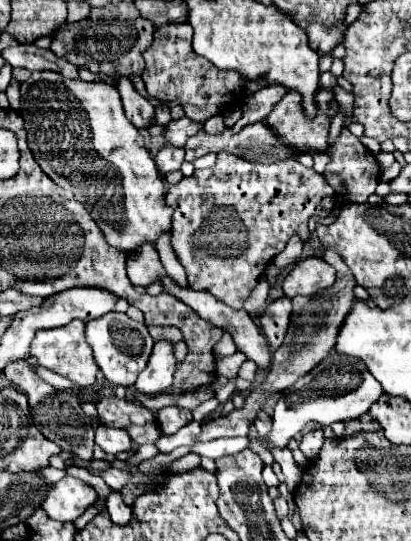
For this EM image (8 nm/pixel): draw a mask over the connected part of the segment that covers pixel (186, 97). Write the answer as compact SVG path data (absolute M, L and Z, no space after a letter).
M166 24L156 28L152 46L144 52L146 68L142 80L152 98L162 102L176 102L184 108L190 120L204 122L224 110L224 106L238 106L242 90L231 92L227 88L227 71L208 64L192 50L192 26L190 24Z

